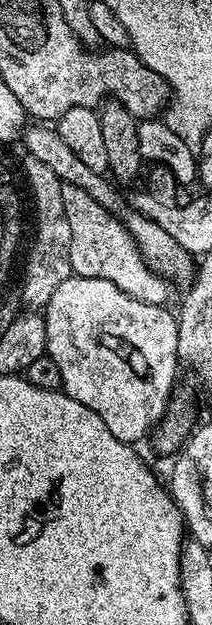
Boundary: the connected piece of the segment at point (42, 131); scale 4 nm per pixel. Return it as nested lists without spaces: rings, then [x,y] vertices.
[[[51,126],[35,127],[39,128],[28,127],[21,136],[21,144],[27,147],[25,149],[26,155],[37,158],[40,162],[45,162],[64,184],[78,186],[81,190],[85,190],[85,194],[89,194],[89,198],[93,198],[93,202],[97,202],[102,208],[113,213],[123,223],[125,230],[129,230],[141,258],[145,258],[151,272],[157,273],[172,285],[190,285],[191,281],[195,279],[196,257],[189,250],[185,250],[184,246],[176,242],[165,230],[157,226],[156,222],[132,208],[125,196],[123,198],[122,194],[118,192],[120,189],[104,173],[89,170],[89,166],[85,166],[85,162],[81,162],[81,158],[77,158],[77,154],[73,154],[73,149],[65,143],[65,138],[61,138],[58,130]]]

